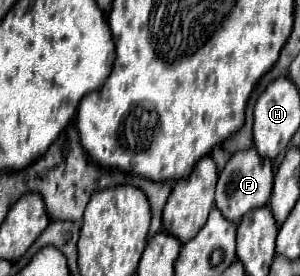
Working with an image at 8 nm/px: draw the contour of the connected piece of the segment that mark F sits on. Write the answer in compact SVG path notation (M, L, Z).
M255 147L237 151L219 173L217 181L217 209L231 221L239 221L247 211L267 205L273 189L273 163L267 157L261 157Z

